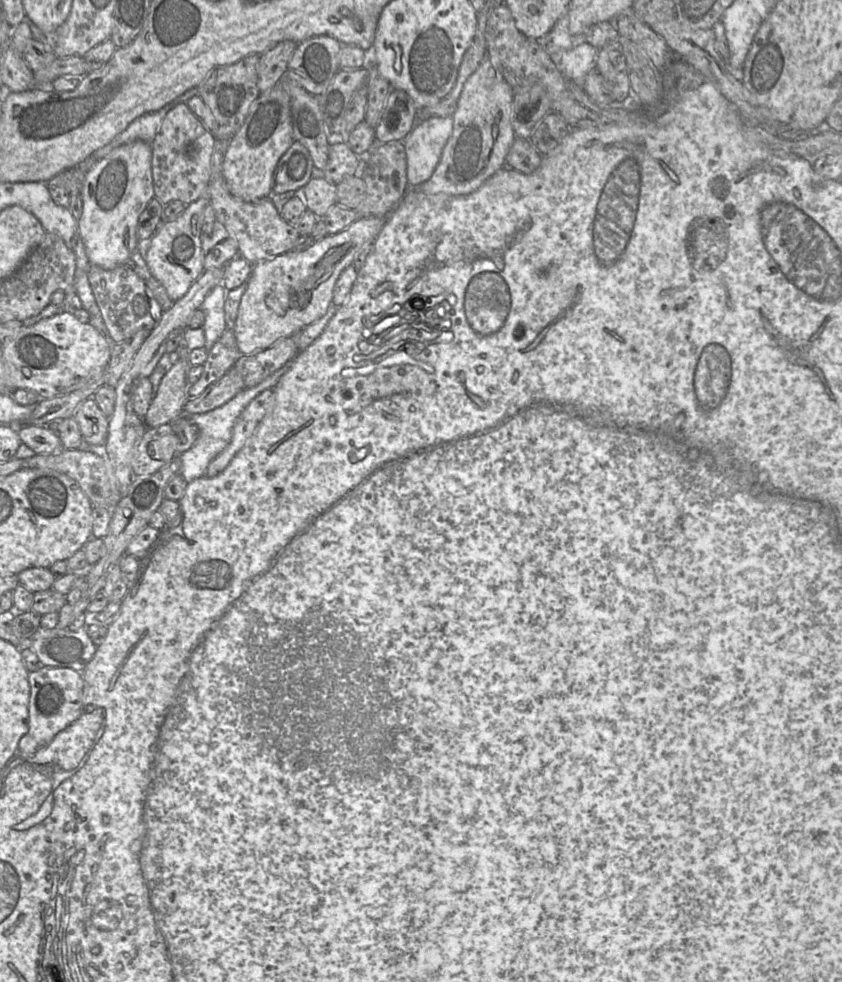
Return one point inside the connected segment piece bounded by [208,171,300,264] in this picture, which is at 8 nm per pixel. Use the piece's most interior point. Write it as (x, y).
(261, 233)

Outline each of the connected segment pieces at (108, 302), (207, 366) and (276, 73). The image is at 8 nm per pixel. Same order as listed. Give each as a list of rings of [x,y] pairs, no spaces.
[[[96,265],[88,268],[88,281],[111,337],[122,342],[139,330],[152,330],[162,317],[163,311],[152,290],[127,265],[111,270]]]
[[[226,328],[208,351],[201,377],[190,386],[189,397],[199,396],[211,384],[218,381],[242,355],[237,347],[234,331]]]
[[[285,40],[259,56],[258,89],[260,93],[279,84],[287,71],[288,63],[296,47],[296,42]]]

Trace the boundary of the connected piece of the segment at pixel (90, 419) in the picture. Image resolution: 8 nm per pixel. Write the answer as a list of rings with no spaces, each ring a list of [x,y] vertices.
[[[87,398],[74,416],[84,442],[91,446],[105,446],[108,438],[109,418],[98,407],[93,398]]]

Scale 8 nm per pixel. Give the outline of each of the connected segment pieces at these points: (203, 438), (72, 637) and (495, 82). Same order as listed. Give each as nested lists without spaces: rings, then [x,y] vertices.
[[[293,359],[288,361],[283,367],[275,371],[258,385],[251,388],[245,388],[243,391],[239,392],[235,397],[233,397],[233,399],[219,408],[203,414],[189,415],[190,421],[197,426],[199,435],[191,448],[180,454],[180,475],[187,483],[205,476],[209,463],[230,443],[233,427],[239,415],[257,395],[267,389],[273,389],[278,383],[279,379],[292,367],[292,365]]]
[[[39,627],[24,647],[29,647],[42,662],[43,666],[70,668],[83,673],[94,657],[97,647],[87,634],[86,627],[71,631],[55,627]]]
[[[486,49],[486,57],[463,86],[453,114],[452,134],[442,151],[439,164],[429,180],[411,188],[427,195],[468,195],[505,167],[506,156],[516,138],[512,127],[513,99],[514,89],[491,64]]]

